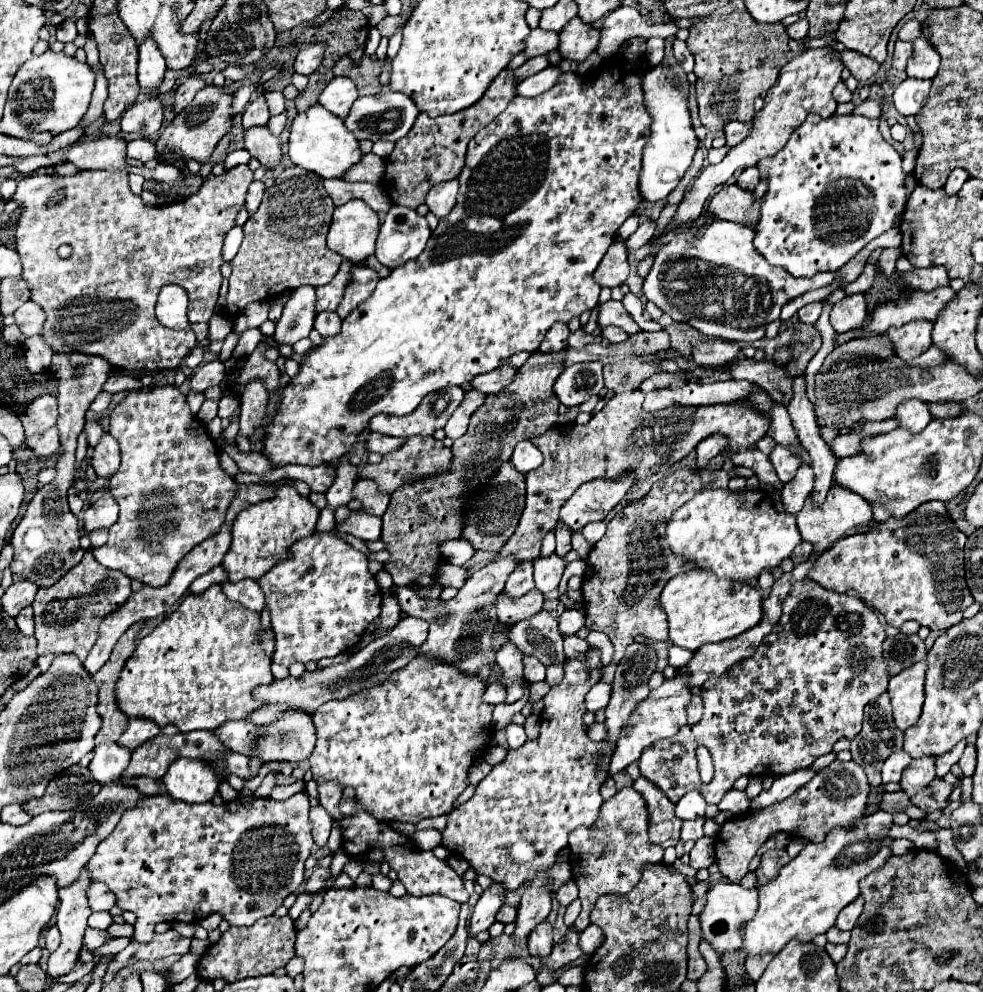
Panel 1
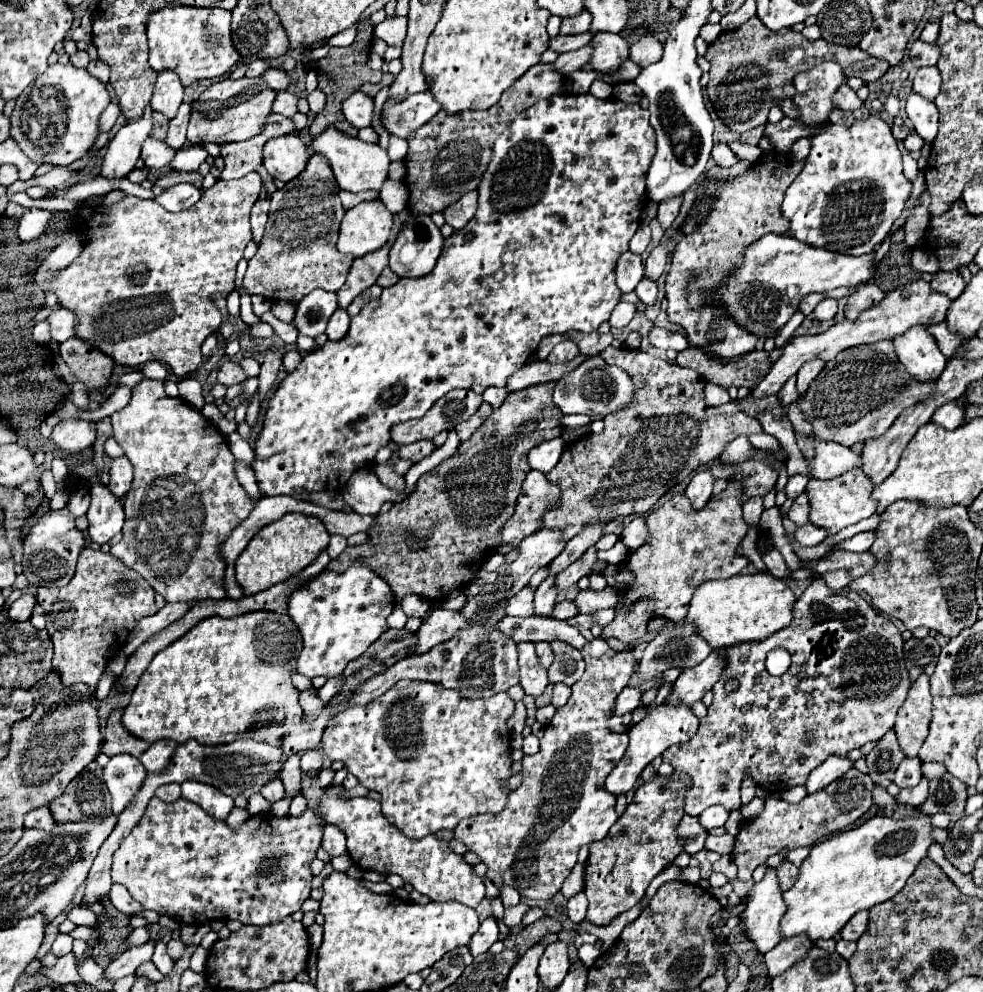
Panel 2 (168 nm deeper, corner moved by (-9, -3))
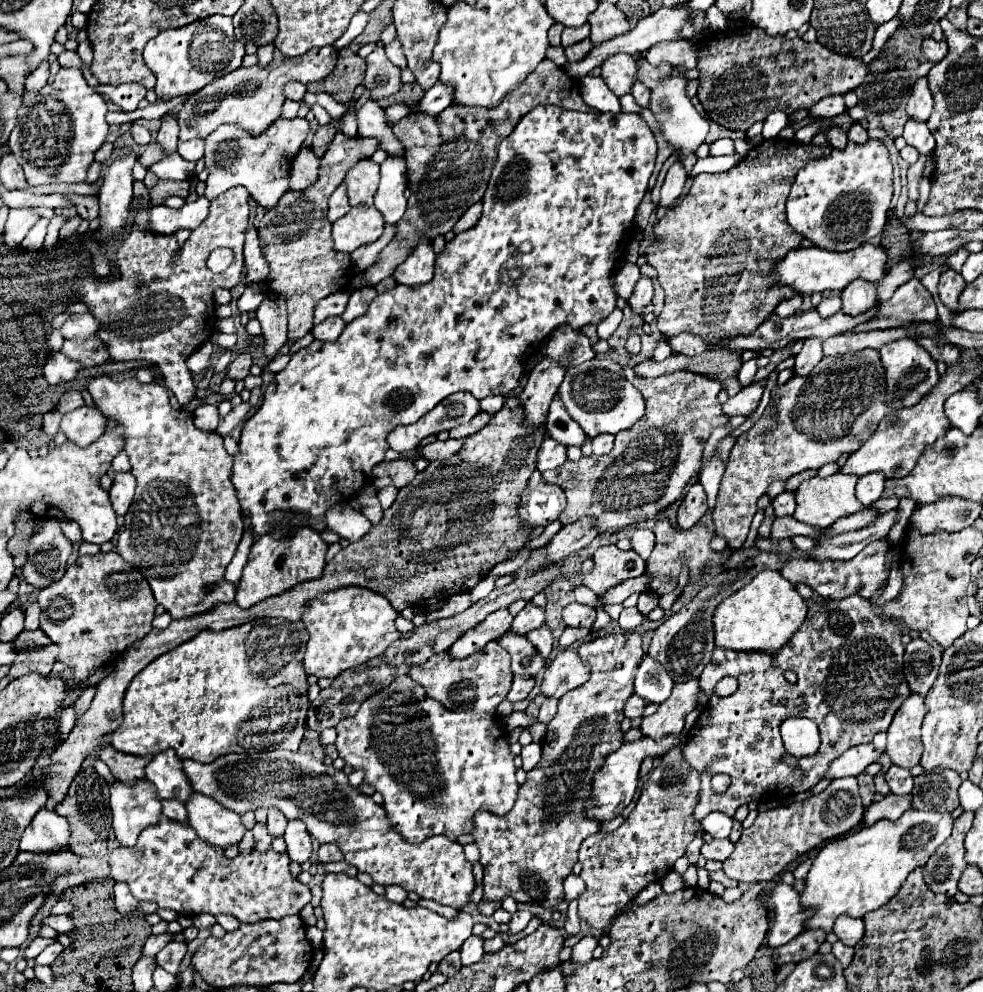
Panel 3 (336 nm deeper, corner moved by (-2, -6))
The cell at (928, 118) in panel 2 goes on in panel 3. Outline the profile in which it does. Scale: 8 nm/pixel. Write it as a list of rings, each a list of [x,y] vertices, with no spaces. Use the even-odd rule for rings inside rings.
[[[907,120],[903,138],[905,138],[905,142],[907,142],[909,146],[913,146],[919,154],[931,156],[933,150],[935,150],[935,138],[933,138],[933,134],[929,132],[929,128],[927,128],[925,122]]]

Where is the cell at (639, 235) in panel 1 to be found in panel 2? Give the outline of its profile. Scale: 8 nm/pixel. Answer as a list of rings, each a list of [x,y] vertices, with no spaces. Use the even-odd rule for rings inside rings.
[[[674,197],[674,199],[670,199],[670,201],[662,201],[662,203],[660,203],[660,209],[658,209],[656,219],[660,221],[660,225],[662,225],[666,231],[672,227],[672,223],[674,223],[678,211],[680,211],[680,203],[682,203],[682,197]]]

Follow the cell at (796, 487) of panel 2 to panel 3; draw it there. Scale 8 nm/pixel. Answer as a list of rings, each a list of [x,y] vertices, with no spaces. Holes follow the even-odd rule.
[[[781,492],[773,500],[773,508],[775,508],[777,516],[791,516],[795,512],[795,496],[793,496],[793,492]]]

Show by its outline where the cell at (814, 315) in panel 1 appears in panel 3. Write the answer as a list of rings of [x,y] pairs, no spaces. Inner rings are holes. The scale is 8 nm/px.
[[[833,296],[833,298],[823,298],[821,304],[817,306],[817,312],[823,316],[823,318],[829,318],[833,316],[835,312],[841,310],[841,296]]]

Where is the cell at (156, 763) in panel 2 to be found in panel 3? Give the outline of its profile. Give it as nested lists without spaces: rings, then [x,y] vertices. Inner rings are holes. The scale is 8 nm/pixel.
[[[173,750],[157,754],[145,768],[147,780],[155,784],[161,800],[179,800],[185,804],[193,794],[193,786],[181,768],[181,760]]]

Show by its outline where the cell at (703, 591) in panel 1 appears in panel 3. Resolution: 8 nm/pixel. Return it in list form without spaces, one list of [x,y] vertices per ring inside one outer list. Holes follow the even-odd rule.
[[[765,570],[761,576],[757,574],[757,578],[753,578],[753,584],[747,584],[719,604],[713,620],[715,644],[719,648],[745,652],[779,652],[793,632],[801,628],[807,610],[805,600],[791,582],[787,582],[777,570]]]

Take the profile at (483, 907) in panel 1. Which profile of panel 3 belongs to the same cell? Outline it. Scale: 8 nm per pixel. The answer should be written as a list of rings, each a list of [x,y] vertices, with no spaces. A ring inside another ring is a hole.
[[[469,936],[465,944],[461,946],[461,964],[471,966],[479,962],[483,956],[483,938],[481,936]]]

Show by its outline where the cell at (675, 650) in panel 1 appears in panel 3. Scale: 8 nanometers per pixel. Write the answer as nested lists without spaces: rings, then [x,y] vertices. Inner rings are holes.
[[[647,654],[635,678],[635,694],[647,702],[661,704],[671,696],[671,688],[673,680],[665,672],[665,668],[661,668],[661,664],[657,664],[657,660],[651,660],[651,656]]]

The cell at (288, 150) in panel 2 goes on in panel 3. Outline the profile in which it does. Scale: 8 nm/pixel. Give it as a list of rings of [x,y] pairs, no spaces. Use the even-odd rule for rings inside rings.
[[[303,148],[291,162],[291,190],[305,190],[317,182],[317,172],[319,172],[319,158],[309,150]]]

